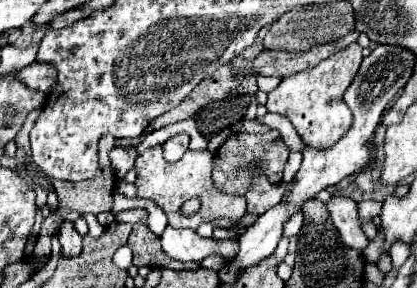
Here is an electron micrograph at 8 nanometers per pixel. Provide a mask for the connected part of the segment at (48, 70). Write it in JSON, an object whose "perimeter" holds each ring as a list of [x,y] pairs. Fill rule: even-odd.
{"perimeter":[[[34,61],[34,63],[30,63],[30,65],[26,65],[24,69],[20,69],[20,73],[18,73],[18,77],[22,77],[24,79],[24,83],[30,87],[30,89],[34,89],[34,91],[50,91],[52,89],[52,85],[54,85],[54,73],[56,69],[52,67],[52,65],[46,65],[46,63],[38,63],[38,61]]]}

